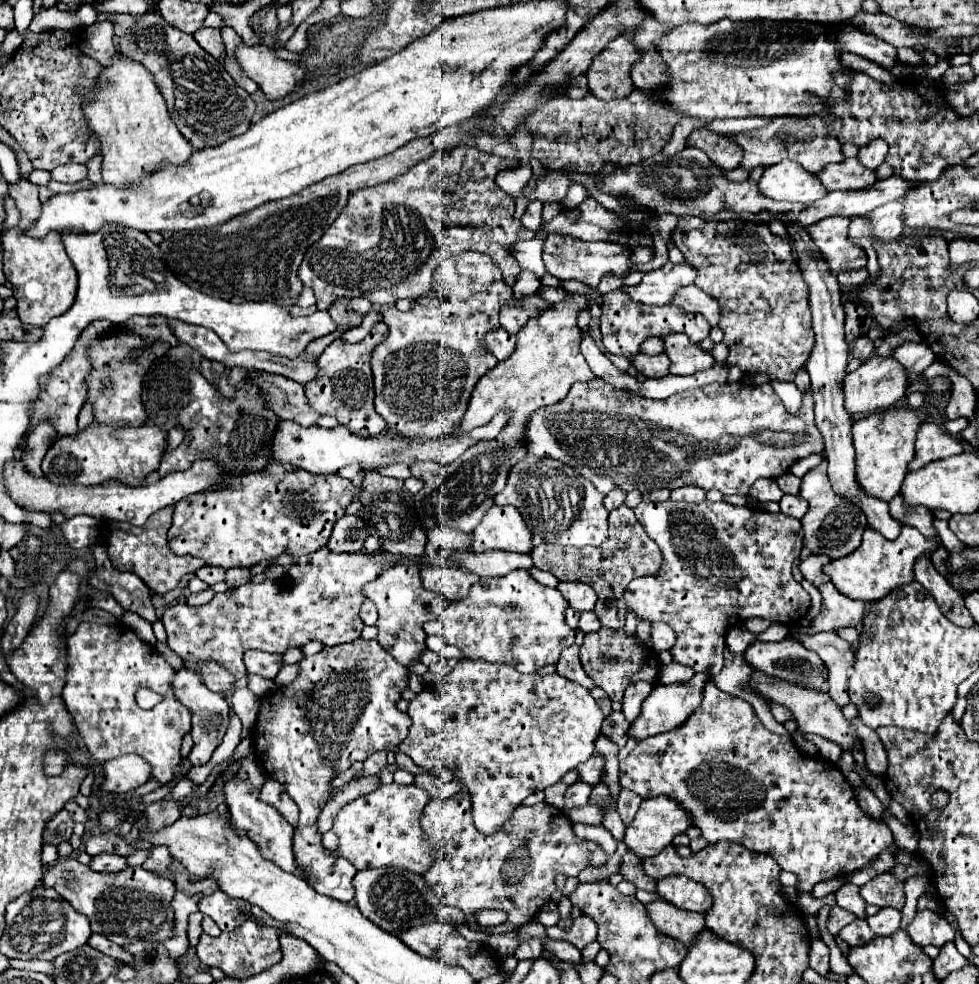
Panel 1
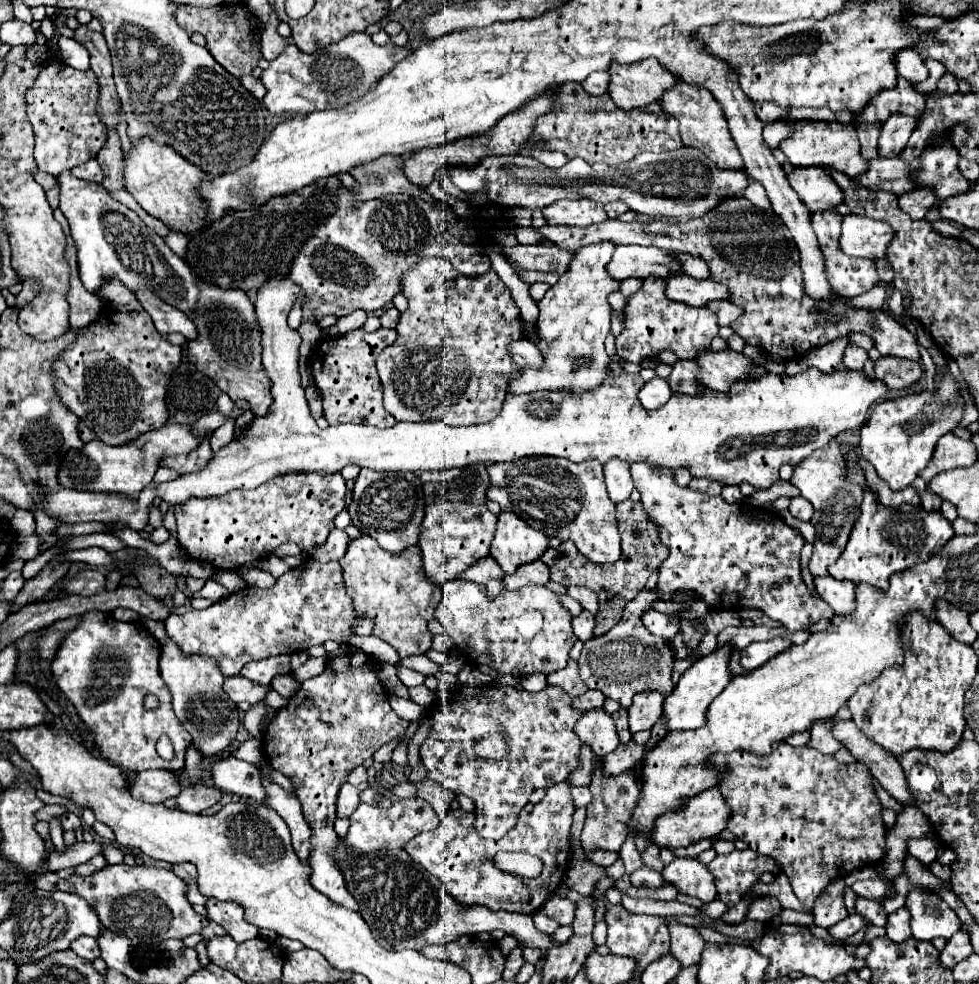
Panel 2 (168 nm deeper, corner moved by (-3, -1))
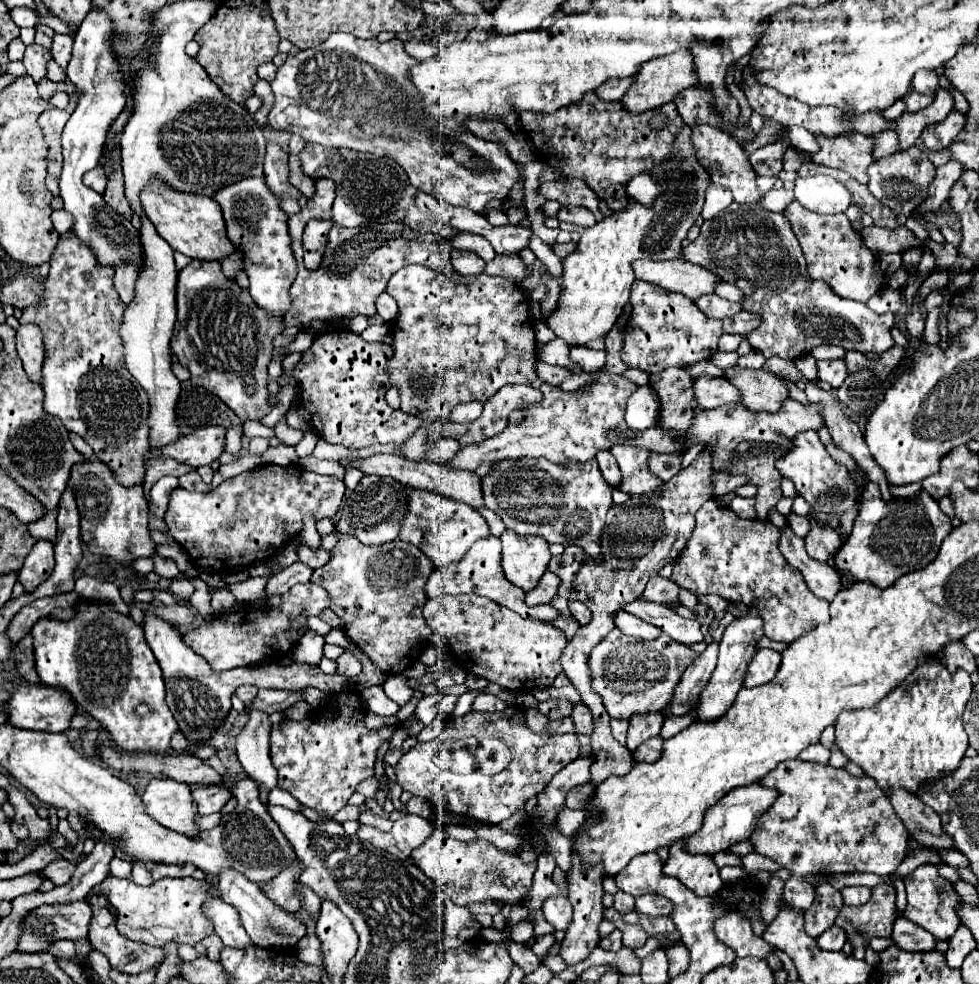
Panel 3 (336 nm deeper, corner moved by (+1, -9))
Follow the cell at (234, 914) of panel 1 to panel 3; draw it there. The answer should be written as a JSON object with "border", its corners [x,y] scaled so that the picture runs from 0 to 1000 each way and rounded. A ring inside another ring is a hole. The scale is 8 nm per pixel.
{"border":[[[216,910],[207,918],[207,926],[218,936],[220,948],[226,952],[228,960],[240,962],[240,964],[250,964],[256,960],[256,954],[246,940],[244,928],[236,920],[232,920],[226,912]]]}

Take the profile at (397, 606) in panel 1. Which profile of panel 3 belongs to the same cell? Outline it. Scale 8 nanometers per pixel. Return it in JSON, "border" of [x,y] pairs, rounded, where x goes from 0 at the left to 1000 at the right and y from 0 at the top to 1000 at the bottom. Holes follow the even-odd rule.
{"border":[[[346,544],[346,550],[338,560],[336,572],[330,574],[328,578],[322,578],[318,584],[318,590],[322,595],[328,595],[340,607],[338,619],[350,629],[352,643],[379,668],[379,672],[391,684],[397,686],[397,684],[412,684],[414,680],[424,676],[432,660],[438,655],[440,639],[434,633],[430,619],[436,613],[434,592],[438,590],[440,582],[442,582],[440,568],[436,568],[420,552],[403,548],[401,552],[393,552],[389,556],[375,556],[375,554],[369,554],[365,546]]]}

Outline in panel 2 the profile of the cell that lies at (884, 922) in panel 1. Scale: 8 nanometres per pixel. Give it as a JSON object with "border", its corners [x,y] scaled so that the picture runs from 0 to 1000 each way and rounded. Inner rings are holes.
{"border":[[[924,922],[914,926],[914,928],[910,928],[908,930],[908,938],[904,942],[906,944],[906,952],[910,956],[914,956],[914,958],[922,958],[922,956],[931,954],[933,948],[931,948],[928,936],[931,936],[931,930],[928,930],[928,926]]]}

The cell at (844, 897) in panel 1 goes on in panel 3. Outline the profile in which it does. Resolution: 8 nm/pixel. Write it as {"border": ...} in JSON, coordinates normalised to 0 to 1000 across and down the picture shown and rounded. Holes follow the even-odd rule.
{"border":[[[896,899],[892,901],[892,912],[888,918],[879,922],[862,920],[853,940],[862,944],[865,952],[872,955],[871,972],[883,975],[886,960],[892,952],[910,952],[914,930],[914,901],[912,899]],[[870,943],[879,944],[886,950],[869,950]]]}

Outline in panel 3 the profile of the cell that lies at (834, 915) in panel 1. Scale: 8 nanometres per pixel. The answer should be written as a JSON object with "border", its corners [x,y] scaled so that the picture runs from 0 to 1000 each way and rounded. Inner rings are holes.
{"border":[[[847,897],[835,899],[835,914],[828,920],[828,924],[822,926],[824,950],[837,952],[841,946],[845,946],[853,938],[859,922],[861,922],[859,908],[851,899],[847,899]]]}

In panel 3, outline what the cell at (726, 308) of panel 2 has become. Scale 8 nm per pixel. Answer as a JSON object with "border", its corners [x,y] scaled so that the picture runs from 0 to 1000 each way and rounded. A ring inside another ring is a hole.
{"border":[[[757,316],[745,324],[739,324],[739,336],[741,338],[755,338],[755,340],[761,340],[765,336],[769,336],[771,332],[775,330],[775,320],[771,318],[763,318],[763,316]]]}

